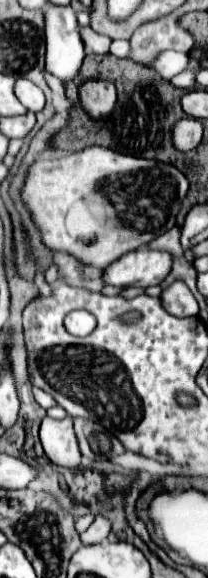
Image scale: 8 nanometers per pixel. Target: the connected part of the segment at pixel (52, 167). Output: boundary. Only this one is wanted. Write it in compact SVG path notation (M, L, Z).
M87 146L57 160L41 160L29 166L21 200L35 222L43 244L55 252L67 252L85 266L105 268L123 254L149 244L175 226L175 216L187 194L185 174L165 162L119 154L105 146Z

